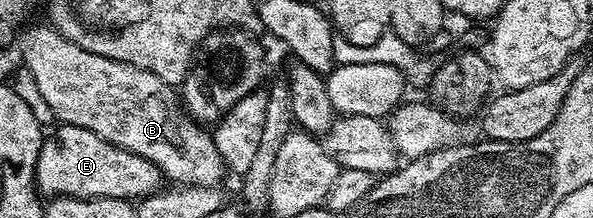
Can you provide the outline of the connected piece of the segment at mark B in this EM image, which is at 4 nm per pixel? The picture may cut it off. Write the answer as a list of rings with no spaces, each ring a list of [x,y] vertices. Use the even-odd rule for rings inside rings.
[[[51,25],[30,28],[28,36],[22,41],[22,48],[23,66],[34,73],[38,90],[42,92],[46,105],[50,105],[53,116],[60,119],[61,124],[69,123],[82,129],[90,129],[90,133],[98,133],[98,137],[102,137],[110,145],[118,145],[130,153],[146,157],[146,161],[156,166],[165,180],[172,179],[168,181],[173,184],[190,187],[220,187],[223,184],[226,168],[212,136],[182,110],[181,96],[173,84],[162,81],[162,77],[146,69],[138,69],[129,63],[114,61],[110,57],[102,57],[98,53],[82,49],[82,45],[58,34]]]

